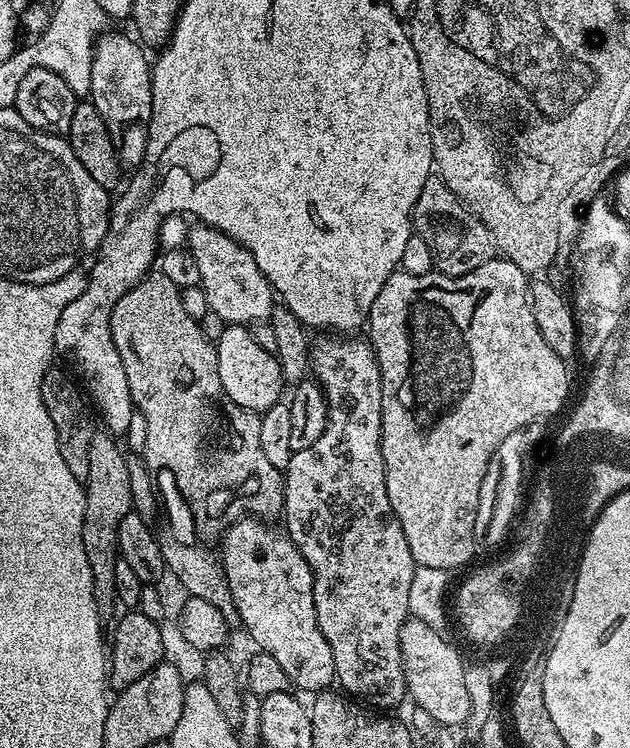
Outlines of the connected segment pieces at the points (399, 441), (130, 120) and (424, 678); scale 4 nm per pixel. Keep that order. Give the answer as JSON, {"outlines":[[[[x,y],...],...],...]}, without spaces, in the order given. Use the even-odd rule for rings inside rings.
{"outlines":[[[[493,258],[478,270],[470,270],[470,274],[461,276],[444,276],[435,270],[426,274],[410,274],[397,270],[386,278],[378,298],[374,298],[374,306],[370,306],[370,314],[366,321],[366,339],[372,345],[378,370],[382,378],[382,438],[380,449],[384,459],[386,474],[386,494],[390,498],[392,512],[402,526],[402,534],[406,534],[406,543],[410,545],[410,554],[418,561],[419,566],[434,566],[445,570],[463,569],[464,548],[472,548],[472,534],[464,532],[464,488],[472,494],[472,484],[480,484],[480,464],[476,458],[480,454],[489,454],[490,446],[494,446],[498,437],[504,436],[504,431],[511,430],[514,422],[519,422],[524,428],[532,426],[535,420],[543,416],[552,416],[568,400],[568,368],[566,360],[550,350],[538,323],[535,322],[532,302],[529,299],[529,277],[514,262],[503,258]]],[[[110,32],[99,37],[93,50],[90,103],[104,119],[121,165],[125,169],[135,170],[146,154],[152,117],[152,70],[149,57],[144,57],[145,49],[131,35],[119,36],[116,32]]],[[[415,618],[404,621],[400,631],[400,649],[402,650],[402,662],[404,663],[404,677],[408,683],[408,696],[417,705],[419,711],[430,714],[430,718],[437,725],[445,724],[448,728],[456,728],[467,725],[470,714],[470,690],[466,690],[466,663],[460,657],[460,652],[452,644],[447,644],[439,636],[433,625]]]]}

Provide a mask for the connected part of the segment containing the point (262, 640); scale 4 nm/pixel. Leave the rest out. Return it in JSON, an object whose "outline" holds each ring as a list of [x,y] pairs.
{"outline":[[[240,518],[237,522],[229,523],[228,531],[224,533],[222,539],[219,541],[220,552],[218,548],[218,559],[220,565],[224,568],[226,574],[226,582],[230,586],[230,598],[234,602],[236,607],[236,613],[240,619],[242,628],[248,631],[250,639],[256,643],[255,647],[259,651],[270,654],[270,658],[274,658],[274,662],[278,662],[278,666],[282,666],[282,670],[288,676],[289,685],[301,688],[302,691],[308,692],[307,694],[315,694],[322,692],[333,687],[334,681],[336,680],[336,671],[334,670],[334,658],[330,654],[330,646],[326,642],[326,638],[322,638],[322,630],[318,626],[318,618],[316,617],[316,611],[314,610],[314,594],[312,593],[312,571],[310,566],[306,562],[306,558],[302,558],[302,554],[294,546],[294,542],[289,538],[279,527],[274,528],[273,523],[265,522],[260,518]]]}

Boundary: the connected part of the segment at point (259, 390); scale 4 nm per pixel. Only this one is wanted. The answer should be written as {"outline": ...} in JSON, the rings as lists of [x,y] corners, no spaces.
{"outline":[[[229,324],[222,330],[222,338],[215,340],[218,378],[222,378],[222,386],[235,404],[259,414],[277,404],[286,382],[275,355],[269,349],[267,352],[248,332],[251,331],[245,325]]]}

